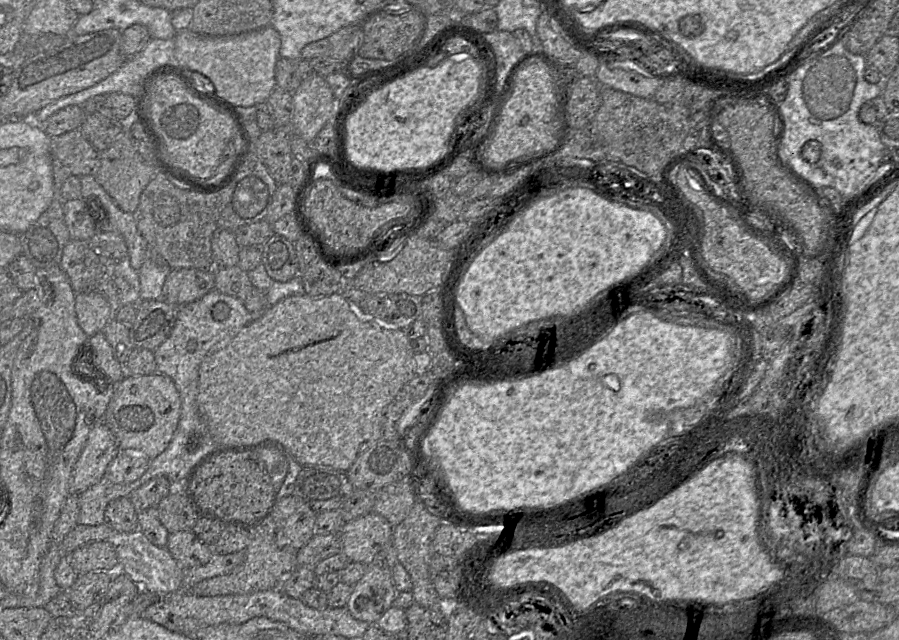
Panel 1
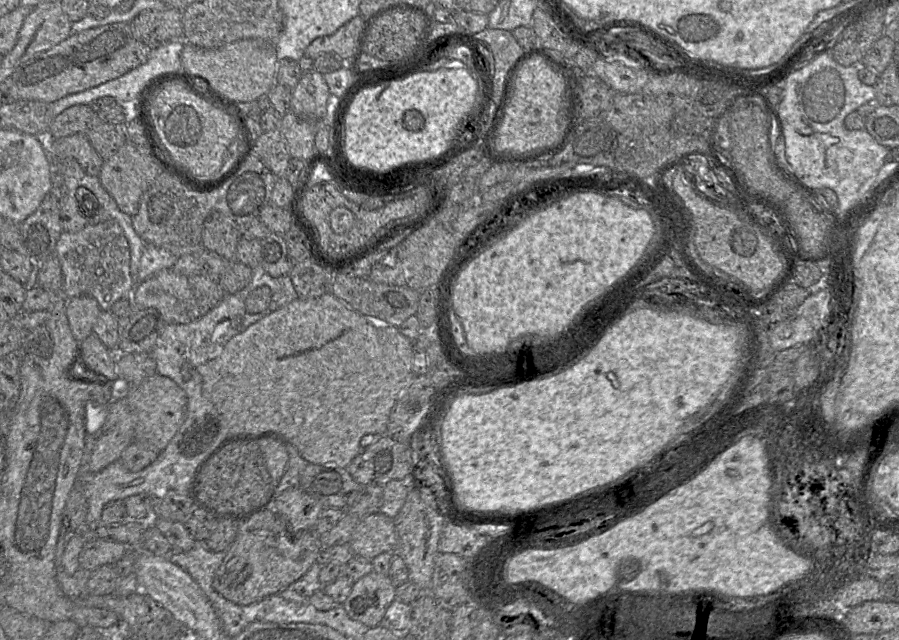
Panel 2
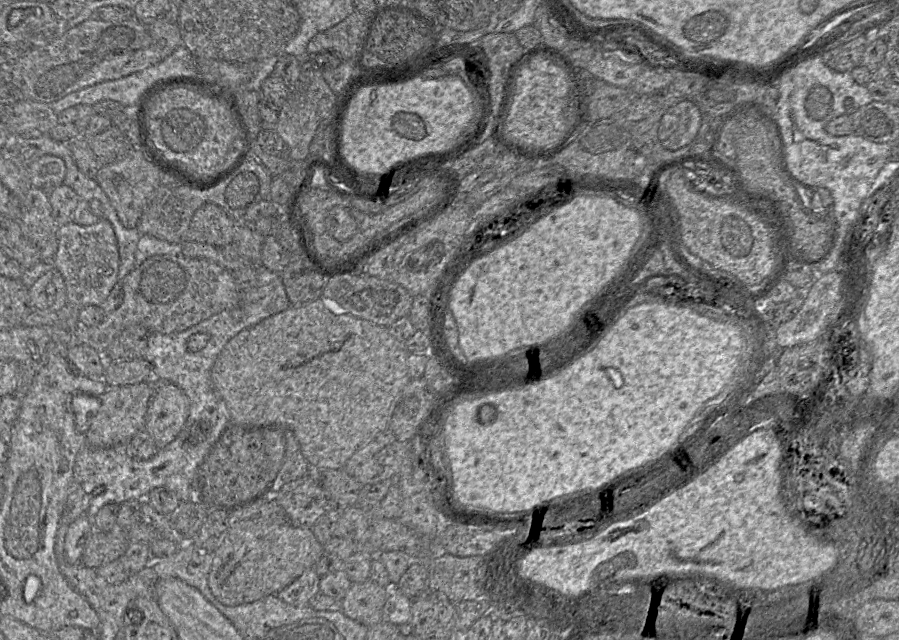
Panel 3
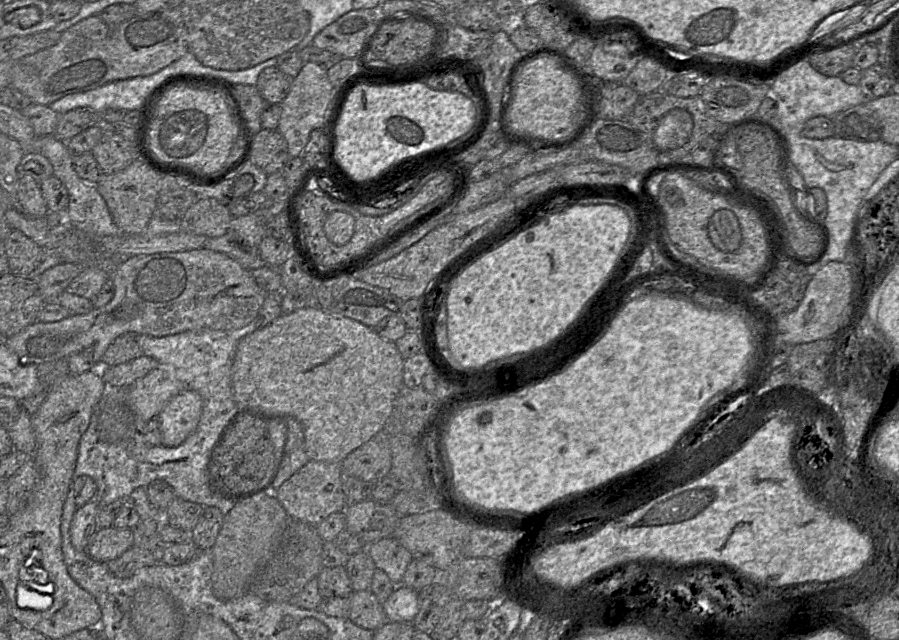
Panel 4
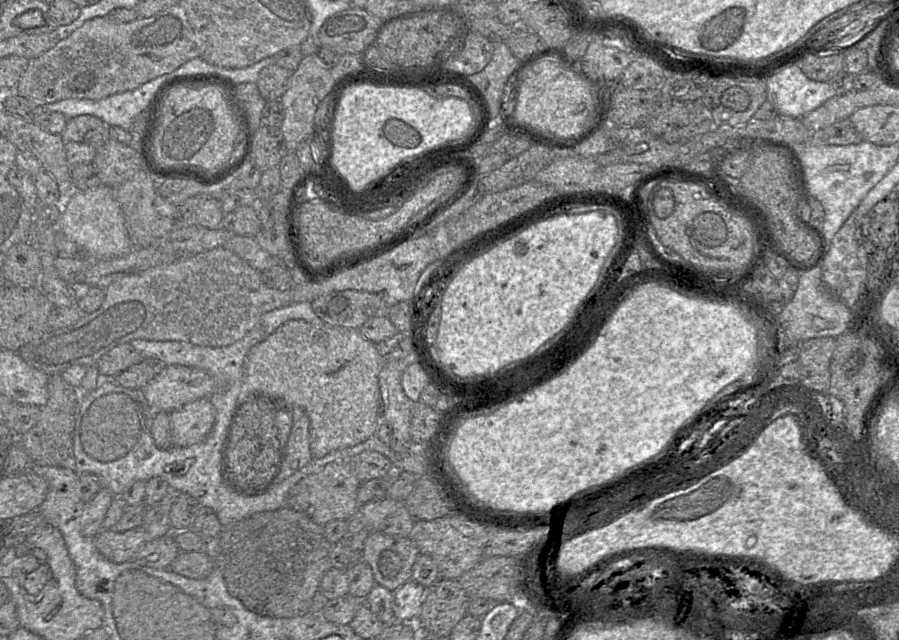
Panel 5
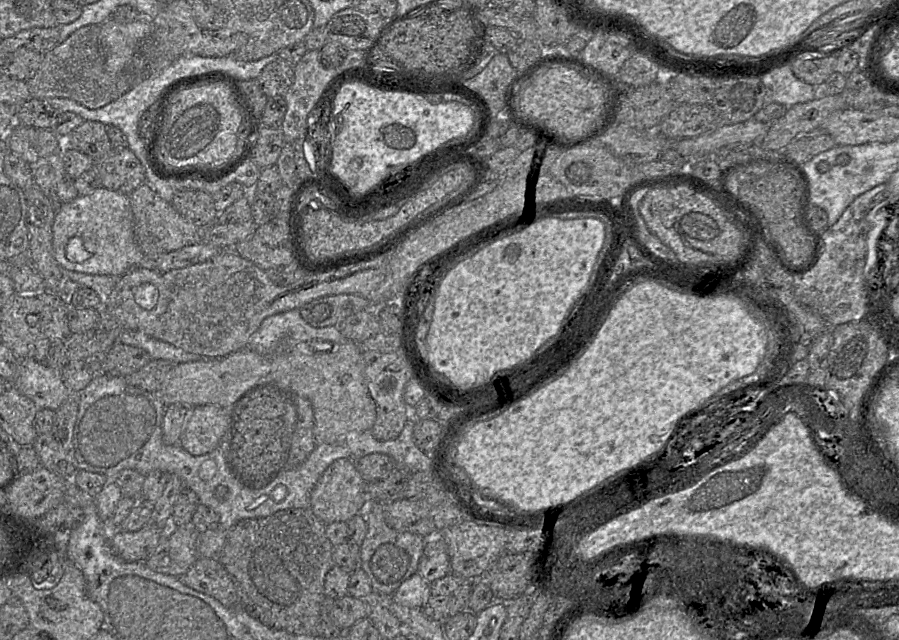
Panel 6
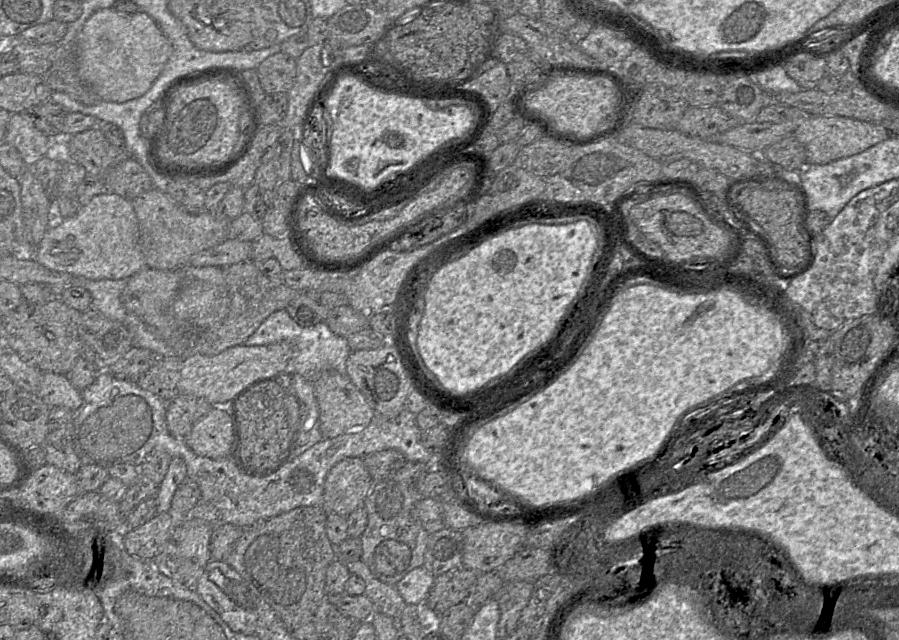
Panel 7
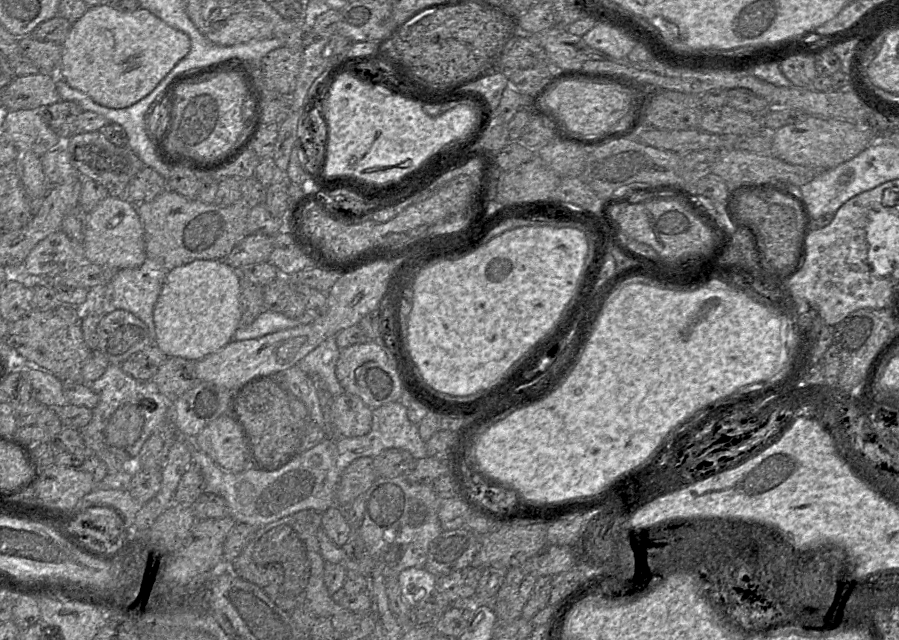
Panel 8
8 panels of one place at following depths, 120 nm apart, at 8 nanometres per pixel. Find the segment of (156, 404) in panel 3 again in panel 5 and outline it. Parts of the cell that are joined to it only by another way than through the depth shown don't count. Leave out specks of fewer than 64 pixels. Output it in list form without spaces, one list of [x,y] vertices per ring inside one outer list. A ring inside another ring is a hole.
[[[209,398],[194,400],[170,412],[172,445],[189,447],[206,439],[215,423],[215,408]]]

